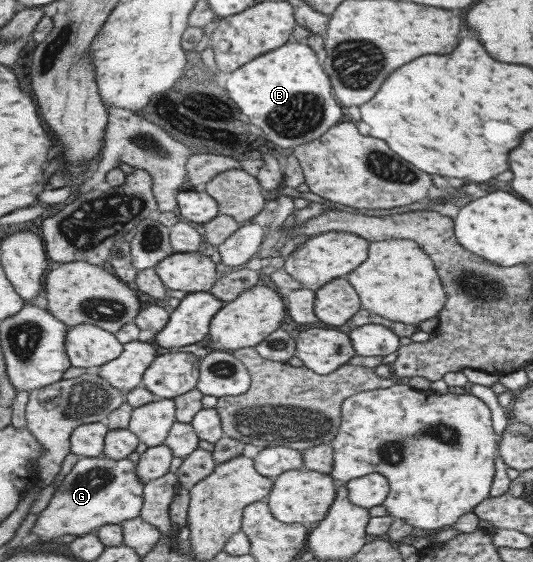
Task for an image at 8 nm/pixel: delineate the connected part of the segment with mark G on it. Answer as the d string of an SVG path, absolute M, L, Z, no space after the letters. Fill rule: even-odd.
M105 457L79 458L54 490L48 505L37 514L35 525L29 530L27 541L45 543L53 539L60 540L63 535L83 536L103 525L121 524L125 520L138 517L143 504L142 492L145 483L138 481L134 471L135 463L127 458L117 461Z

